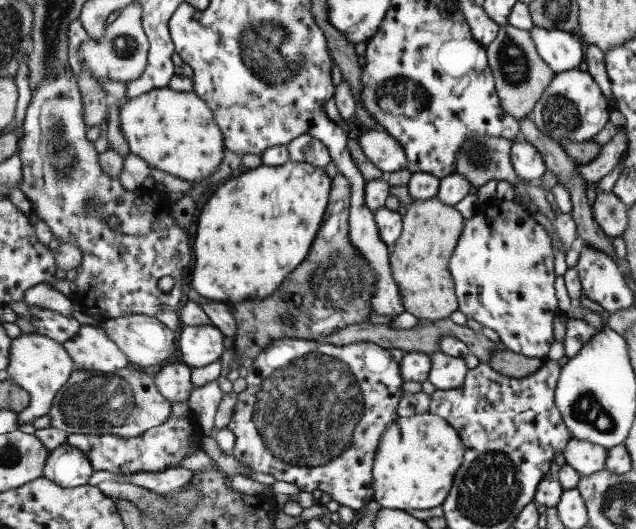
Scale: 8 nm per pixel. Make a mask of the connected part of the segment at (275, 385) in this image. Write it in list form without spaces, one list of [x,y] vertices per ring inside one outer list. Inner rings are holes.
[[[284,338],[274,341],[254,362],[246,376],[247,387],[239,393],[238,405],[234,409],[232,421],[228,423],[227,429],[234,433],[236,440],[235,445],[230,452],[233,457],[244,466],[252,469],[254,472],[264,472],[274,475],[278,481],[286,481],[286,483],[294,483],[301,488],[301,491],[312,493],[319,490],[321,493],[327,494],[338,504],[346,505],[352,510],[362,509],[375,499],[375,485],[373,468],[376,461],[376,453],[380,447],[380,441],[383,439],[384,433],[391,425],[400,417],[398,414],[398,405],[402,401],[402,397],[406,393],[402,390],[404,385],[404,376],[400,370],[400,363],[394,361],[392,353],[368,341],[360,341],[351,345],[333,345],[332,343],[320,342],[315,340],[305,340],[296,338]]]

